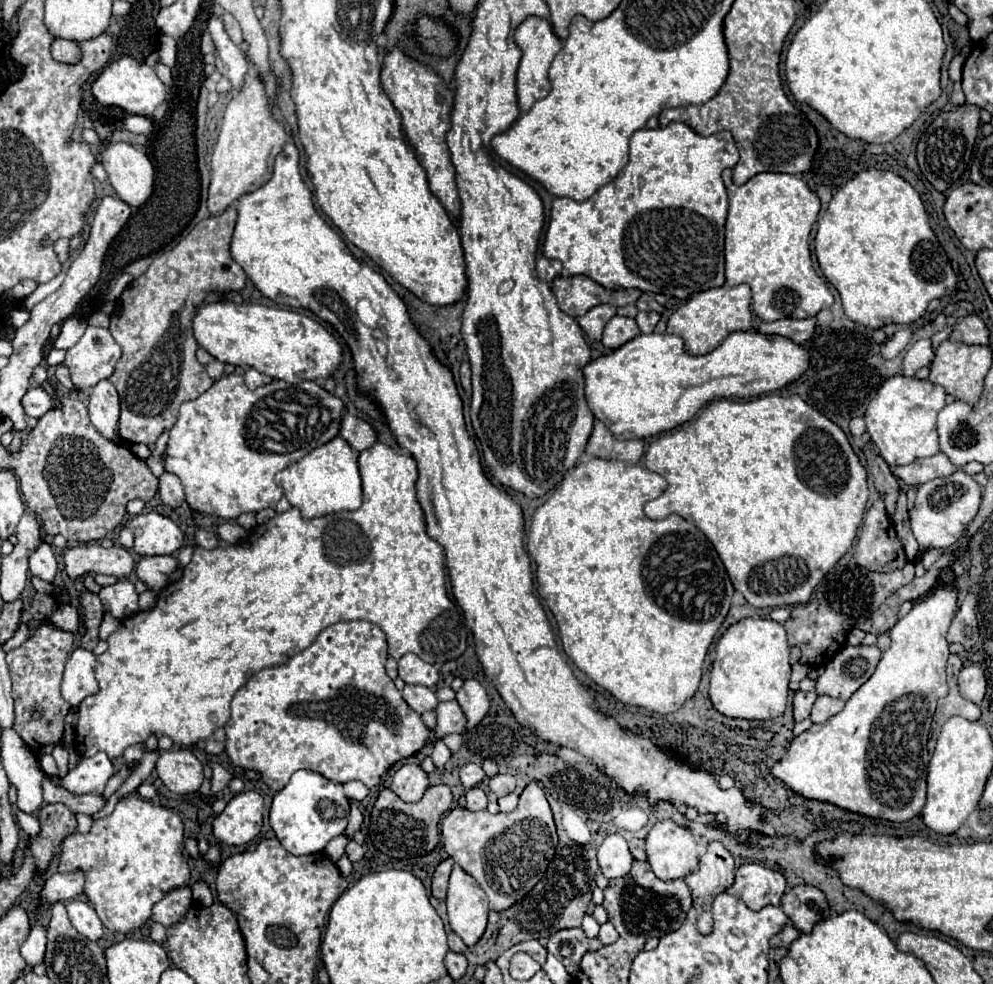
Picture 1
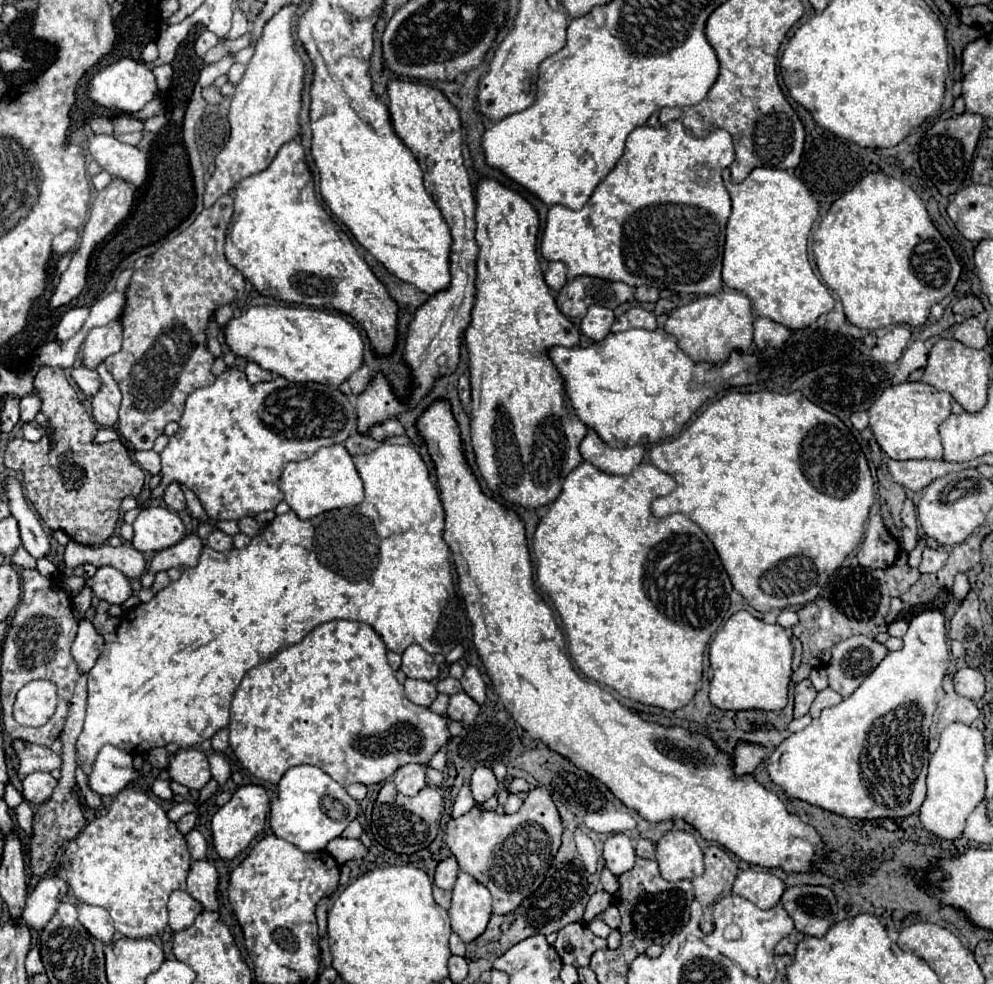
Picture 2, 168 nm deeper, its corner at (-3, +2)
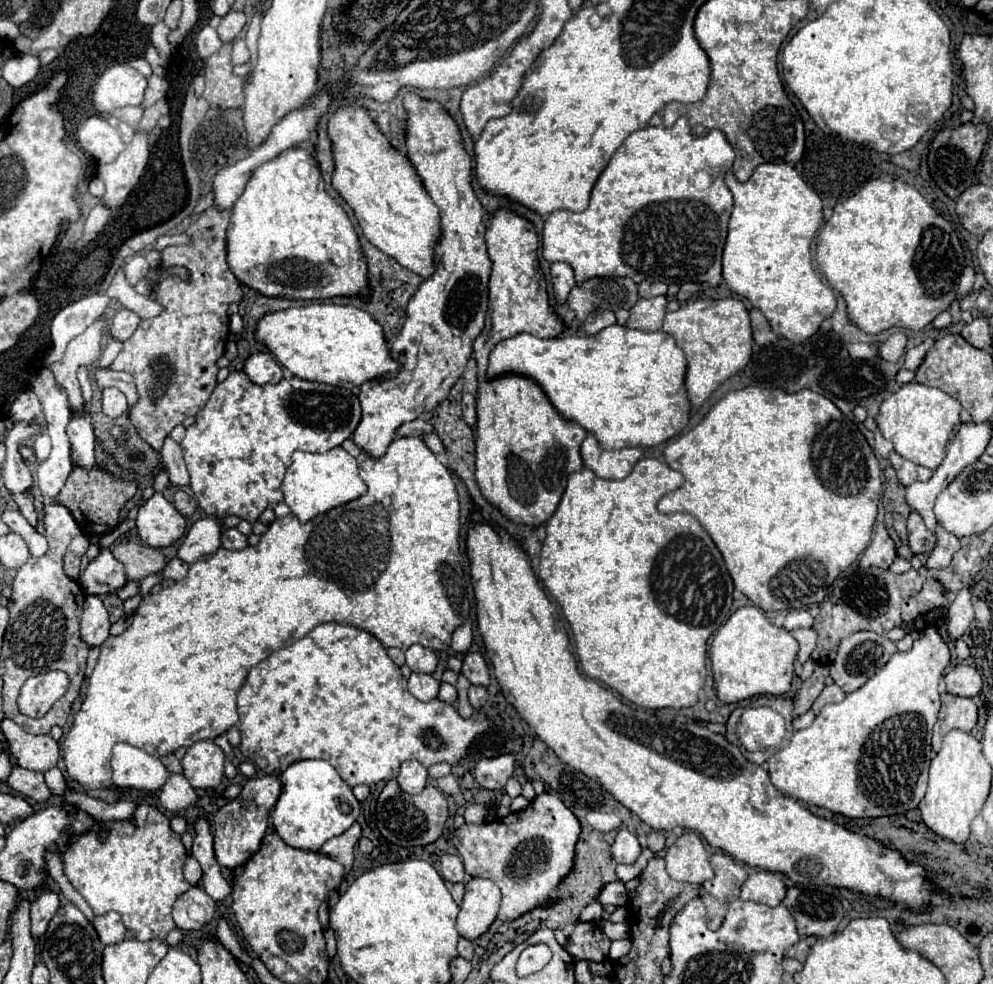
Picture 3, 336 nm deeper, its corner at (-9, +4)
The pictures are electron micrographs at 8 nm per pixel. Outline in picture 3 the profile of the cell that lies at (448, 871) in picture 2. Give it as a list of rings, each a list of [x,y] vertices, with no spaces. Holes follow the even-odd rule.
[[[445,854],[441,858],[441,876],[449,882],[463,882],[465,880],[465,870],[463,870],[461,858],[453,856],[453,854]]]

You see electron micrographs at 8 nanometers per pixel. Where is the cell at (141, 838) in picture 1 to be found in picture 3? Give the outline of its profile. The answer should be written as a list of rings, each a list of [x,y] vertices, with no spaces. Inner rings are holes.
[[[139,804],[135,810],[135,822],[137,826],[129,822],[103,822],[103,830],[107,832],[107,840],[101,842],[97,834],[87,832],[71,842],[71,846],[63,854],[63,866],[67,870],[67,878],[73,884],[73,888],[85,898],[85,902],[93,908],[97,916],[107,912],[117,912],[123,918],[125,928],[141,942],[145,940],[165,940],[167,934],[175,928],[175,922],[171,918],[171,908],[177,896],[185,894],[191,884],[183,878],[183,866],[185,866],[185,848],[181,844],[181,836],[175,834],[169,828],[169,820],[163,812],[159,812],[153,806]]]

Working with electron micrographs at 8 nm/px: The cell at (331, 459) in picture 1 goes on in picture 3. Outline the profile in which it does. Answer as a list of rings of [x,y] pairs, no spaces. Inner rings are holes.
[[[341,446],[325,452],[325,454],[311,454],[297,450],[293,454],[293,464],[287,468],[285,478],[281,482],[281,492],[285,496],[285,504],[291,508],[291,512],[301,520],[309,522],[317,514],[323,514],[339,504],[351,502],[365,494],[367,486],[359,476],[357,460],[347,454]]]

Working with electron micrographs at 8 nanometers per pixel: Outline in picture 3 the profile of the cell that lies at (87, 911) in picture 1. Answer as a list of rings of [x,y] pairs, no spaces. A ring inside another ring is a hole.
[[[117,912],[97,916],[93,926],[95,926],[95,930],[99,934],[99,940],[103,944],[117,944],[117,942],[125,940],[125,936],[127,936],[127,930],[125,930],[125,926],[121,922],[121,916]]]

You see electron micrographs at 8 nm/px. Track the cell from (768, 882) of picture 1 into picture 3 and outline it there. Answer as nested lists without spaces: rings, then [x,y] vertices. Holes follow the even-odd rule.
[[[759,870],[751,874],[741,886],[741,900],[759,902],[765,906],[779,906],[785,898],[785,884],[779,874],[769,870]]]

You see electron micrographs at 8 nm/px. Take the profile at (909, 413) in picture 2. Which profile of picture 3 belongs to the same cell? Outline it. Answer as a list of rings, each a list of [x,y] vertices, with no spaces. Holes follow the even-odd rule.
[[[909,382],[881,402],[877,414],[877,426],[881,434],[893,442],[895,452],[919,466],[935,470],[943,458],[947,444],[959,422],[961,404],[939,388],[929,388],[919,382]]]

